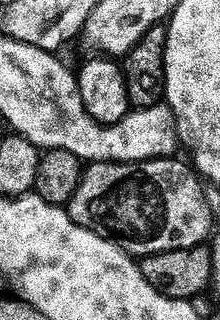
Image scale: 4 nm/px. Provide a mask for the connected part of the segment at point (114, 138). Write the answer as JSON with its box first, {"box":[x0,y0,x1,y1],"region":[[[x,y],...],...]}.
{"box":[48,77,178,164],"region":[[[56,77],[56,89],[64,93],[64,125],[56,129],[56,137],[52,137],[52,129],[48,129],[48,150],[65,149],[84,163],[115,161],[122,164],[142,164],[176,157],[178,130],[176,119],[167,104],[153,103],[147,109],[130,112],[117,125],[102,126],[87,113],[78,82],[72,85],[68,77]]]}

